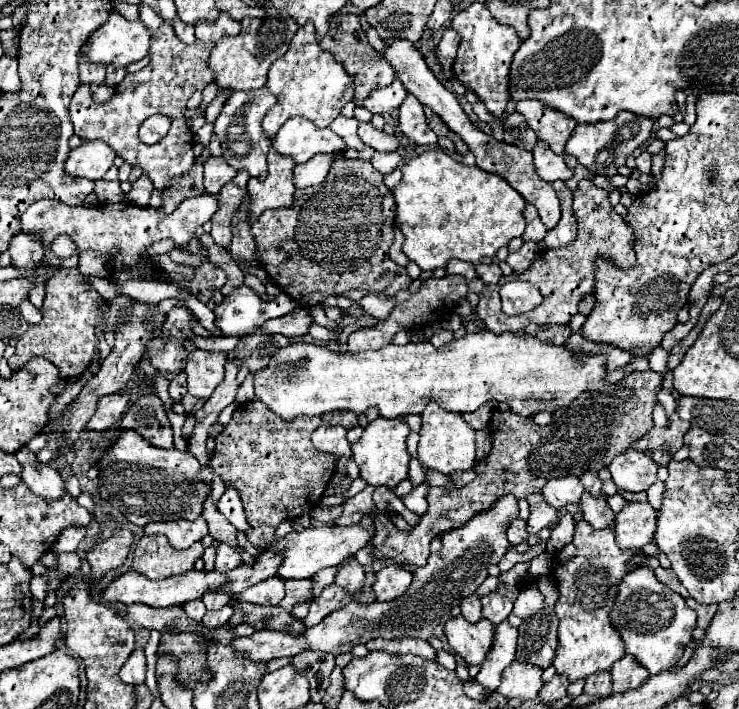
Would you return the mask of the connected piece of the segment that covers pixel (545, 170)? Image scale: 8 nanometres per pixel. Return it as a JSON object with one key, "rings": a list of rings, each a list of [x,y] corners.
{"rings":[[[538,141],[534,147],[534,167],[538,171],[538,177],[552,183],[552,181],[568,181],[572,177],[572,169],[564,163],[562,155],[556,155],[550,151],[548,143]]]}

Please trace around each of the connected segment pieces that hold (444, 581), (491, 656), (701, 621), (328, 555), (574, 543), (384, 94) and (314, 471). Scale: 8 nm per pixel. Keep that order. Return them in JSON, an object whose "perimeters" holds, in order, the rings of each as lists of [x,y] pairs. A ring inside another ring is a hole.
{"perimeters":[[[[504,495],[502,499],[496,501],[496,505],[490,511],[482,511],[474,515],[464,527],[444,535],[442,551],[430,555],[424,567],[412,571],[412,585],[398,599],[392,599],[388,603],[372,603],[372,605],[348,603],[346,607],[324,617],[322,623],[318,623],[316,627],[304,631],[304,635],[294,637],[284,631],[262,629],[256,631],[252,637],[234,639],[232,647],[236,651],[250,655],[254,661],[270,661],[278,657],[294,657],[306,649],[340,655],[340,653],[348,653],[354,645],[368,643],[370,639],[376,637],[430,639],[430,635],[434,635],[434,629],[442,625],[446,619],[450,619],[452,607],[460,605],[460,601],[466,595],[472,595],[478,589],[478,585],[488,577],[488,567],[500,563],[506,549],[510,547],[506,539],[506,529],[510,521],[516,517],[518,517],[516,497]]],[[[508,621],[496,625],[496,641],[492,643],[476,681],[484,685],[486,691],[494,691],[500,685],[502,671],[514,661],[517,649],[518,629],[512,627]]],[[[692,597],[686,599],[686,605],[696,611],[696,615],[698,615],[698,627],[700,627],[700,629],[706,629],[708,623],[712,621],[712,615],[718,611],[716,605],[700,605],[700,603],[696,603]]],[[[360,523],[358,525],[350,525],[350,527],[316,525],[316,527],[304,529],[300,533],[296,533],[296,531],[288,533],[284,539],[280,539],[278,543],[274,543],[270,551],[276,551],[276,553],[284,555],[284,561],[282,561],[282,565],[278,569],[280,577],[284,577],[284,579],[310,579],[320,569],[338,565],[346,557],[356,555],[356,551],[360,551],[362,547],[366,547],[374,535],[376,535],[374,529],[366,529]]],[[[584,519],[576,523],[574,539],[556,553],[552,575],[560,591],[556,603],[556,615],[560,619],[560,625],[554,667],[560,675],[566,675],[568,681],[576,681],[592,673],[610,671],[612,663],[626,653],[624,641],[620,641],[620,635],[612,627],[608,613],[616,599],[616,587],[620,583],[620,577],[640,567],[640,563],[634,563],[634,567],[628,565],[636,555],[644,557],[642,561],[648,559],[648,555],[642,549],[640,551],[620,549],[614,537],[614,529],[606,527],[596,531]]],[[[394,79],[392,85],[378,87],[376,91],[372,91],[372,95],[368,95],[368,99],[364,99],[362,107],[366,107],[370,113],[388,113],[388,111],[398,109],[406,95],[408,93],[402,87],[402,83],[398,79]]],[[[254,399],[238,405],[230,423],[216,437],[212,467],[226,485],[236,485],[250,523],[246,535],[252,545],[264,547],[270,543],[282,521],[300,517],[316,507],[324,495],[332,475],[336,473],[336,465],[332,453],[314,449],[310,441],[312,431],[322,423],[344,423],[344,427],[346,423],[352,423],[352,427],[358,427],[358,415],[352,411],[340,411],[318,417],[298,415],[296,419],[282,421],[272,409],[264,407],[260,399]]]]}

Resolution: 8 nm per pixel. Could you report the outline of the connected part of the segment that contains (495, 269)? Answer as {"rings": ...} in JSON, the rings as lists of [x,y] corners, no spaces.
{"rings":[[[496,261],[490,263],[490,265],[480,263],[480,265],[476,265],[476,275],[478,275],[486,285],[490,285],[490,283],[498,283],[498,279],[502,277],[502,271],[500,271],[500,267],[498,267]]]}

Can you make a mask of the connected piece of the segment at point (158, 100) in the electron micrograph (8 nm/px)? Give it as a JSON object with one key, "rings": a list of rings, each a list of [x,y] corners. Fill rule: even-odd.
{"rings":[[[140,7],[140,21],[152,31],[152,47],[150,47],[150,65],[142,71],[126,75],[124,81],[116,87],[116,93],[106,103],[96,103],[92,99],[90,85],[80,85],[70,103],[70,121],[74,125],[74,133],[82,141],[104,141],[108,143],[118,157],[122,157],[132,167],[142,167],[144,175],[154,183],[156,189],[164,189],[168,181],[176,175],[184,175],[194,163],[192,147],[194,133],[186,125],[184,109],[186,101],[194,91],[202,91],[208,83],[212,83],[214,75],[208,71],[208,55],[212,53],[214,43],[194,41],[190,45],[182,43],[170,21],[162,19],[152,7]],[[152,115],[166,115],[172,119],[172,127],[168,135],[156,145],[144,145],[138,139],[138,129],[142,121]]]}

